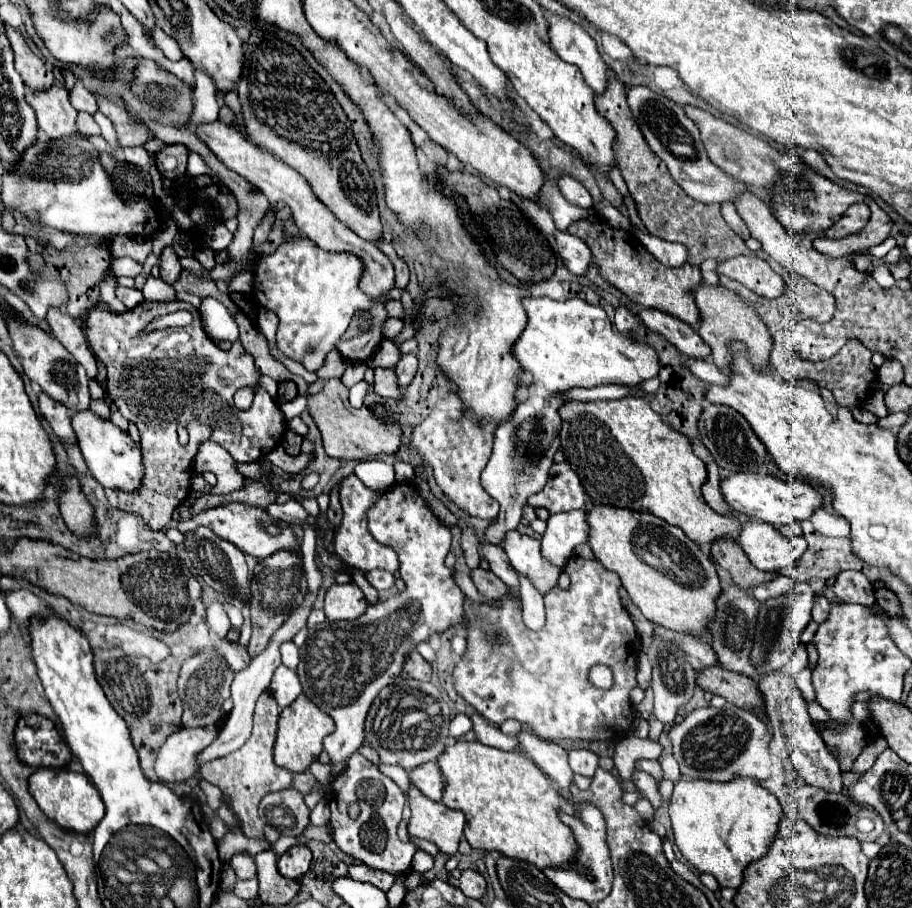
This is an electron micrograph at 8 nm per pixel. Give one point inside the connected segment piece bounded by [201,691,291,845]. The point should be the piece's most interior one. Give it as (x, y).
(245, 776)

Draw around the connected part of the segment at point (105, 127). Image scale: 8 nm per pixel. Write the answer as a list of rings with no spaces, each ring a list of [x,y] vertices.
[[[101,111],[95,113],[93,117],[95,117],[95,121],[99,123],[99,127],[101,127],[101,135],[103,135],[103,139],[109,143],[111,151],[117,151],[117,149],[119,149],[119,143],[117,143],[117,131],[115,131],[113,123],[111,123]]]

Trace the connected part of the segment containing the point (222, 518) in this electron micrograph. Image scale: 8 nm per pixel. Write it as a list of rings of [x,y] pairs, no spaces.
[[[229,503],[229,505],[225,505],[225,507],[215,507],[215,509],[207,509],[207,511],[203,511],[203,513],[199,513],[199,515],[195,515],[193,517],[191,523],[182,521],[182,510],[181,510],[181,518],[178,521],[177,528],[182,533],[187,531],[193,532],[195,527],[209,527],[213,533],[217,533],[219,537],[223,537],[225,541],[229,541],[229,543],[233,543],[235,547],[239,547],[243,553],[249,553],[249,555],[253,555],[253,557],[257,557],[257,559],[265,559],[265,557],[269,557],[269,555],[273,555],[275,551],[295,551],[295,553],[301,553],[301,545],[299,545],[299,541],[295,539],[295,533],[293,533],[293,529],[291,529],[291,525],[289,523],[285,523],[285,521],[279,521],[279,519],[275,519],[275,517],[271,517],[267,511],[263,511],[263,509],[257,509],[257,507],[253,507],[253,505],[245,505],[245,503]]]

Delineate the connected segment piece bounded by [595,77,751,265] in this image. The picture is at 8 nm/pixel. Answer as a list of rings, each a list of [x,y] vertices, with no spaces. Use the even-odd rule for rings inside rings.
[[[611,77],[605,93],[595,97],[595,107],[617,129],[617,141],[615,141],[617,165],[621,169],[621,175],[629,187],[633,201],[637,203],[639,217],[651,235],[655,235],[663,241],[673,241],[673,243],[685,245],[687,253],[689,253],[687,261],[691,265],[701,265],[707,257],[715,257],[721,261],[727,257],[751,253],[747,249],[745,241],[739,235],[735,235],[733,229],[721,217],[719,203],[703,205],[703,203],[687,197],[687,193],[683,193],[683,189],[679,189],[679,185],[675,181],[671,181],[667,167],[649,149],[635,117],[631,115],[631,109],[627,105],[627,97],[625,97],[625,85],[621,81]]]

